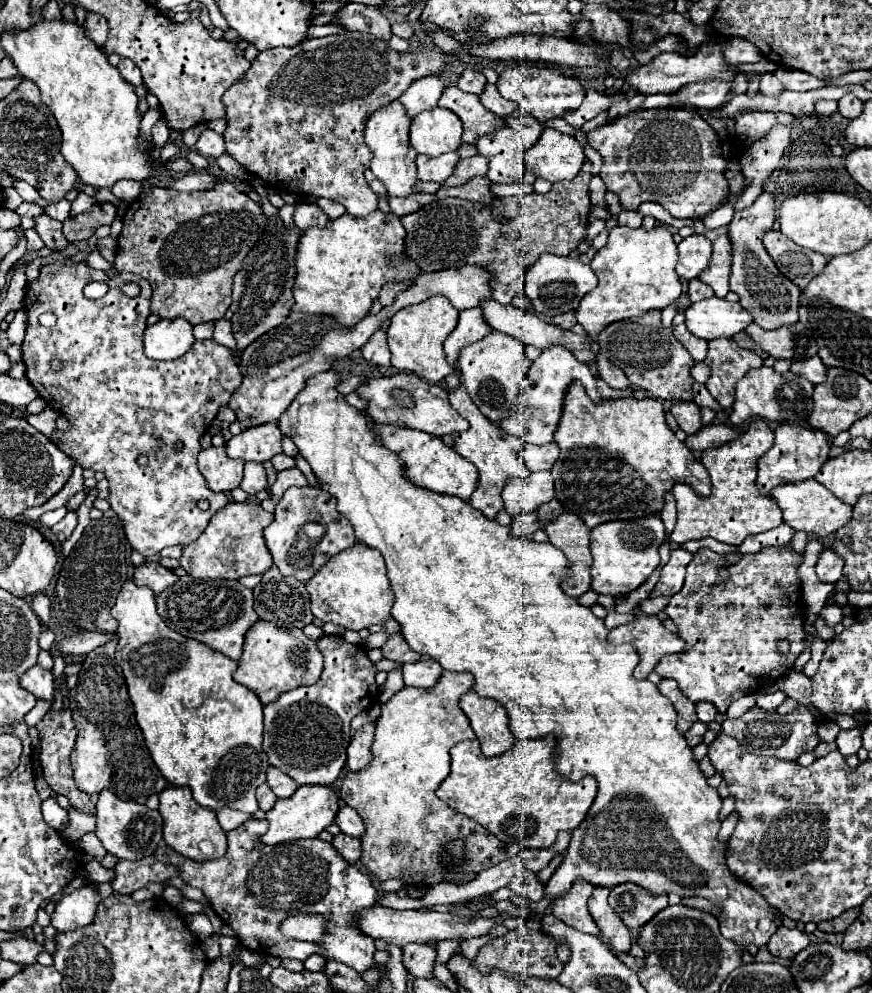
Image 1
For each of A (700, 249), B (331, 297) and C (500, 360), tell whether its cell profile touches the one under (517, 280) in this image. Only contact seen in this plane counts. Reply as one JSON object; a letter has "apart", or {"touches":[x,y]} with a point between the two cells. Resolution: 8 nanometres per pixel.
{"A":"apart","B":{"touches":[403,246]},"C":"apart"}

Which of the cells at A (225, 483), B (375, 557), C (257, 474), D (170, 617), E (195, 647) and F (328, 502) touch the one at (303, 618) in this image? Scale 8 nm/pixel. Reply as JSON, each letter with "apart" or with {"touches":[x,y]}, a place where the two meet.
{"A":"apart","B":{"touches":[309,600]},"C":"apart","D":{"touches":[253,605]},"E":"apart","F":{"touches":[288,575]}}

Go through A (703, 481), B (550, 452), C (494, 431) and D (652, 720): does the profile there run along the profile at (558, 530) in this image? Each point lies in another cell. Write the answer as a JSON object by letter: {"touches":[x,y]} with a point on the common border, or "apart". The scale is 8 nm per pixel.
{"A":{"touches":[579,517]},"B":"apart","C":"apart","D":{"touches":[569,569]}}

